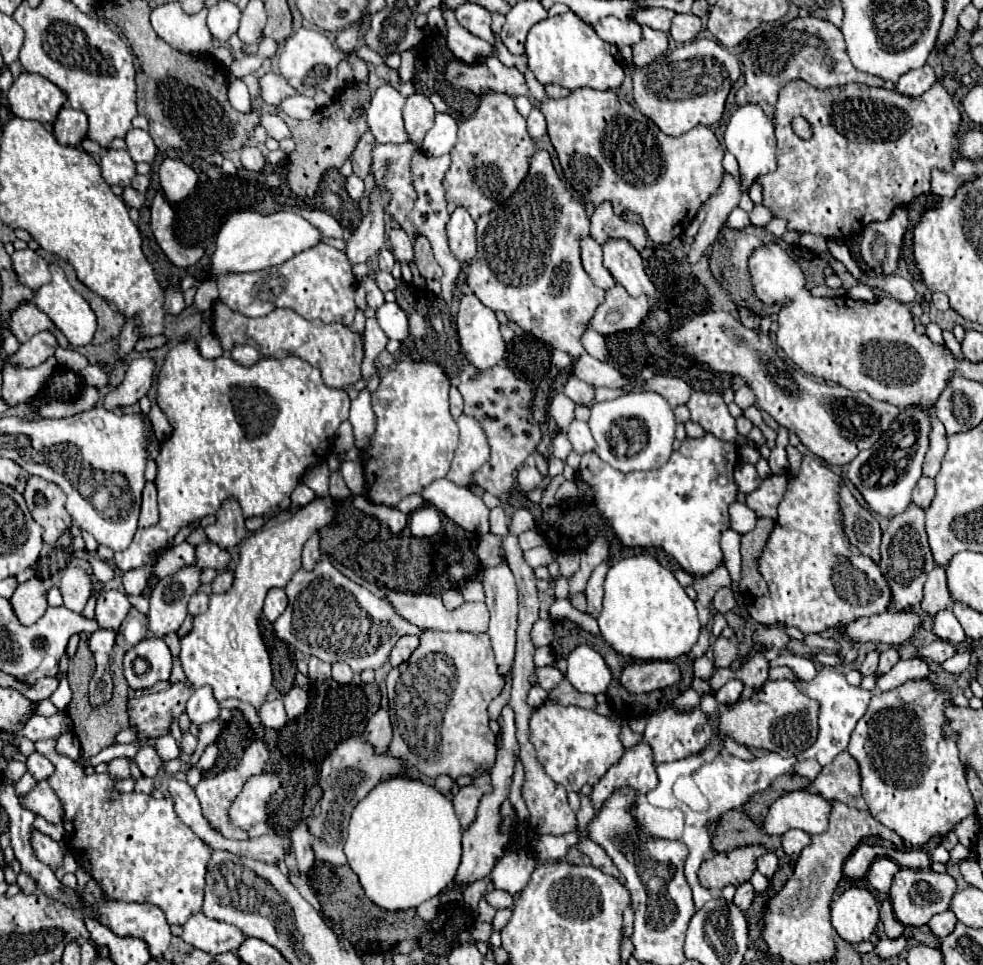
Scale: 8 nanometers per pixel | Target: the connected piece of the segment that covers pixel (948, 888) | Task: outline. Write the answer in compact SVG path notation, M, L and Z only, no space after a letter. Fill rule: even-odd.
M930 867L928 869L918 869L918 871L914 871L914 869L900 869L896 873L892 889L890 889L892 907L894 907L896 917L904 925L912 925L912 927L924 925L924 923L928 923L932 919L932 915L950 909L950 899L952 899L954 893L956 893L956 881L954 881L954 877L950 877L948 873L936 873ZM922 883L928 885L926 893L920 891Z

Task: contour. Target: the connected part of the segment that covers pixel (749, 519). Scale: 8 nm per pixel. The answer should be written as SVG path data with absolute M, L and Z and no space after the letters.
M734 501L732 505L730 505L730 527L736 531L736 533L740 533L740 535L744 535L744 533L748 533L748 531L752 531L754 529L754 525L756 525L756 515L754 515L754 511L750 511L744 503L738 503L738 501Z

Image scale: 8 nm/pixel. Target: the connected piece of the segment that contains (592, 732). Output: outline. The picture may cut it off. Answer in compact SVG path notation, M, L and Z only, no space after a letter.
M546 701L538 707L530 719L530 739L540 753L540 761L550 779L564 785L566 791L580 791L586 783L594 785L602 775L618 763L624 753L620 741L622 719L604 717L592 709L582 709L576 705L558 705Z

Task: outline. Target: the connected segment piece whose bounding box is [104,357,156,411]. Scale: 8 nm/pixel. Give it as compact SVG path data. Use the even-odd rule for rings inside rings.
M152 357L134 359L126 371L124 381L112 393L106 395L104 407L112 411L114 407L138 403L150 391L154 383L154 371L156 371L156 361Z

